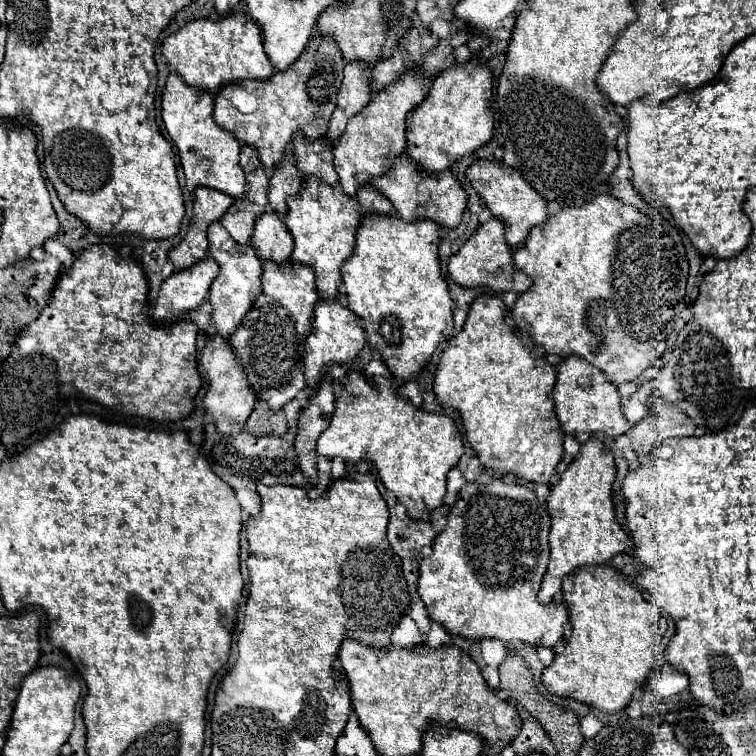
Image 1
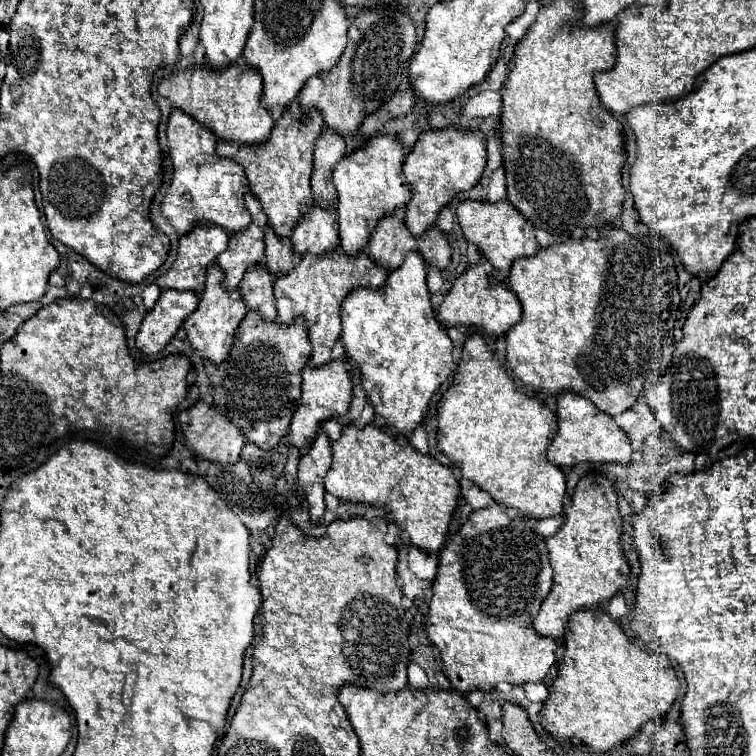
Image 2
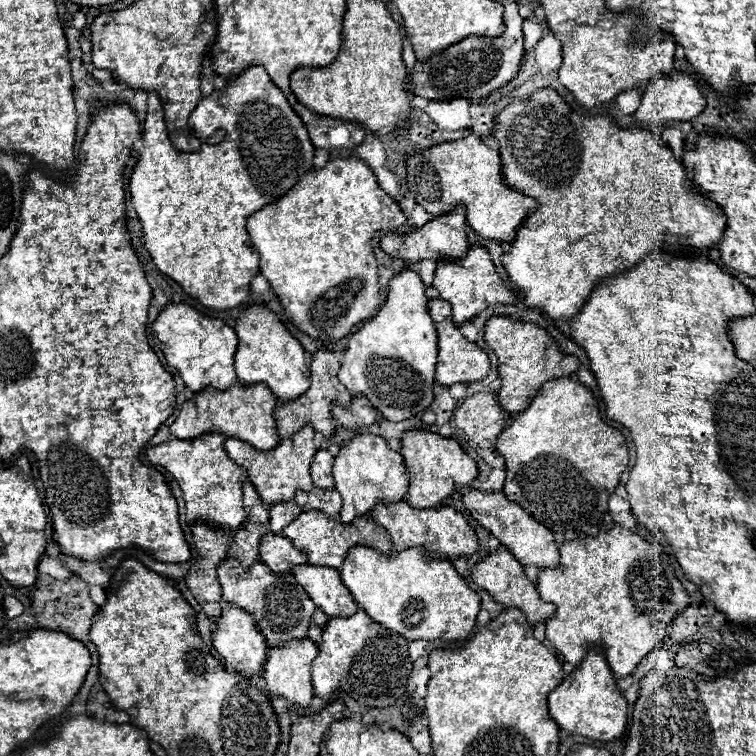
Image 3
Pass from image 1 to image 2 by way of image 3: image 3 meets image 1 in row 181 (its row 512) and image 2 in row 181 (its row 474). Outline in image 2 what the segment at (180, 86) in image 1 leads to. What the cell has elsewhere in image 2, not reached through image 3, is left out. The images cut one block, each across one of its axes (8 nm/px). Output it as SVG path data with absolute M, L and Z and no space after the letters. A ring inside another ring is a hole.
M172 110L168 120L168 148L174 164L174 178L162 202L162 214L172 222L178 234L190 232L196 222L222 226L226 232L240 232L250 224L250 212L244 204L246 174L240 164L220 158L214 150L216 134L208 126L196 124L184 110Z

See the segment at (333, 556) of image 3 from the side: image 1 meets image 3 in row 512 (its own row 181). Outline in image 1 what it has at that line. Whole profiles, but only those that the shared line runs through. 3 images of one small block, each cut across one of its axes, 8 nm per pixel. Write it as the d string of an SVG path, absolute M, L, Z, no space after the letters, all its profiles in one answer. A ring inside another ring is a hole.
M304 178L300 194L296 194L296 198L288 198L286 226L294 236L294 252L290 260L304 262L314 268L318 292L322 298L338 298L338 286L342 282L340 266L354 250L360 218L370 212L394 214L392 202L370 184L364 184L354 196L348 196L340 184L324 186L320 178Z

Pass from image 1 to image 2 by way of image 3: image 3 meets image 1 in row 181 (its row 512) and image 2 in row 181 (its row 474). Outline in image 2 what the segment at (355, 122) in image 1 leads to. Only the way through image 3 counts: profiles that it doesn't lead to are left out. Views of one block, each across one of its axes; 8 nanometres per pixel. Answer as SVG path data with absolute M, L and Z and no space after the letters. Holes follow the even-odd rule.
M376 134L358 150L344 156L334 166L334 186L338 190L340 246L346 254L358 254L370 240L376 222L392 212L404 212L410 198L410 186L402 174L404 146L396 134Z

